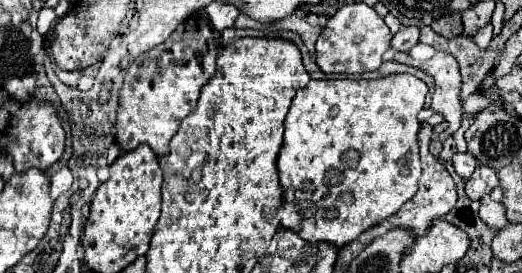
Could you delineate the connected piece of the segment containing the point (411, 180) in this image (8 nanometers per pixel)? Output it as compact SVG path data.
M386 75L380 79L310 79L310 83L300 89L290 105L290 111L286 115L286 133L284 133L284 145L278 153L278 173L280 173L280 185L284 189L294 191L294 199L288 203L288 207L282 207L278 211L280 225L286 229L296 229L300 231L300 237L306 241L328 241L334 243L336 247L342 247L350 241L354 241L360 233L366 229L378 225L392 213L400 209L408 199L414 197L420 181L420 159L418 159L418 131L420 131L420 121L418 113L424 107L424 97L428 93L428 87L424 81L420 81L414 75Z

